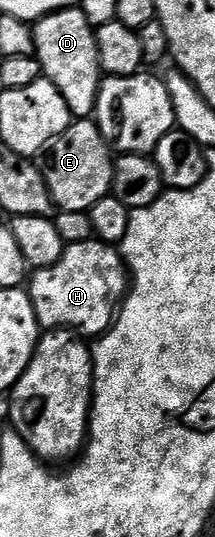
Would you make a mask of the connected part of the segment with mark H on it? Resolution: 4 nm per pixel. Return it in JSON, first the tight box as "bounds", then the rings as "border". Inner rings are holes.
{"bounds":[27,240,131,340],"border":[[[100,240],[66,245],[63,256],[50,266],[32,271],[27,282],[38,327],[46,331],[72,330],[93,340],[105,333],[117,318],[131,285],[131,275],[116,245]]]}

